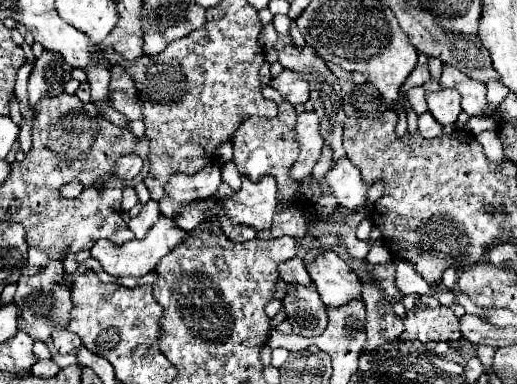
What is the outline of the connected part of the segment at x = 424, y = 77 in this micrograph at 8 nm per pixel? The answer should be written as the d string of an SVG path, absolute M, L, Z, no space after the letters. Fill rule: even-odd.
M419 53L419 63L413 69L413 73L407 77L407 81L403 83L403 91L411 89L415 85L425 85L429 81L429 69L427 69L427 65L429 65L429 55Z

